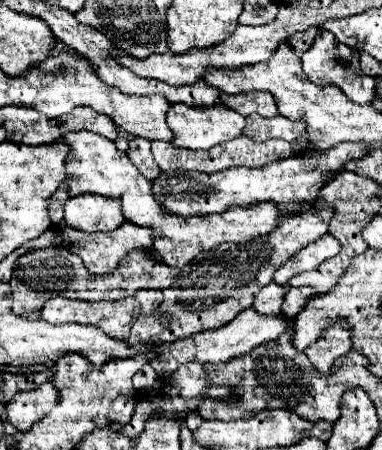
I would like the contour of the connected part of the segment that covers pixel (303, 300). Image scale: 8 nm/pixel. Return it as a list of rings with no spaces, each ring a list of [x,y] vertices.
[[[291,287],[287,291],[285,301],[283,301],[283,313],[285,313],[285,317],[297,317],[297,313],[301,313],[301,309],[307,305],[307,301],[311,297],[315,297],[315,295],[319,295],[319,293],[313,287],[299,287],[299,289]]]

